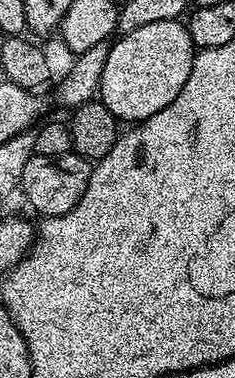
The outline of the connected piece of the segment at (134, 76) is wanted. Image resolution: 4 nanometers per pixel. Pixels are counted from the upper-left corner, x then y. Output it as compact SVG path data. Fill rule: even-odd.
M181 20L147 23L144 27L136 27L136 31L121 34L110 45L104 63L104 75L98 84L98 93L104 107L108 107L108 111L112 111L112 115L122 123L137 123L156 115L156 111L164 111L164 107L168 107L168 103L172 103L172 99L184 91L188 75L192 75L195 52L193 39Z

